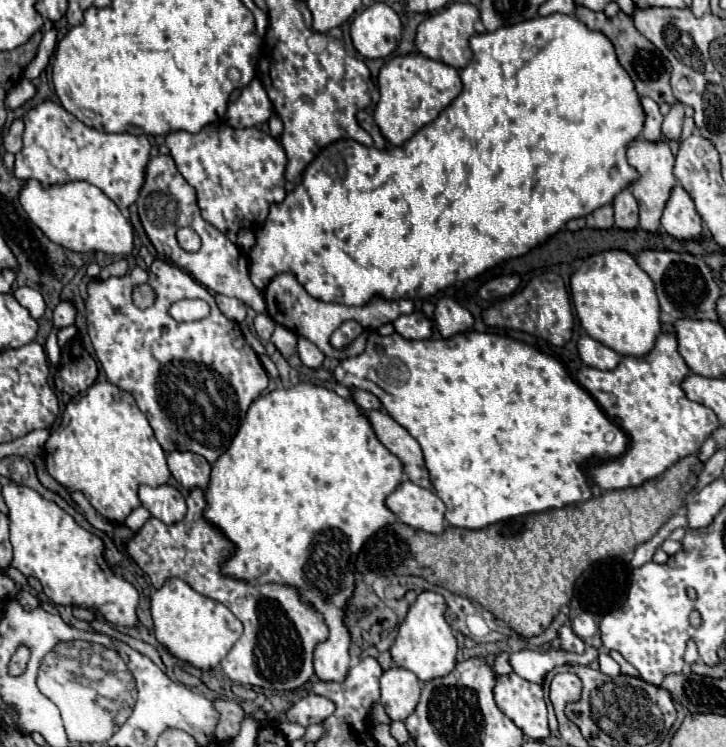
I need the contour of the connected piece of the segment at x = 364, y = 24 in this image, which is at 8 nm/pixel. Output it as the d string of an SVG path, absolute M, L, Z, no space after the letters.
M375 3L351 23L353 47L365 59L381 59L395 51L401 35L399 15L387 3Z

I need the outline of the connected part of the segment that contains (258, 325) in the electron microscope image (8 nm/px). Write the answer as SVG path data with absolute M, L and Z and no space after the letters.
M259 313L259 315L253 319L253 329L255 329L255 333L257 333L263 341L267 341L267 339L271 337L273 327L275 327L275 323L273 323L271 317L267 317L265 313Z

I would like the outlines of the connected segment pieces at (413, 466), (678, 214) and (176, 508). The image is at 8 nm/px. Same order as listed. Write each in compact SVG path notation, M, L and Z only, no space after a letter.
M369 411L367 419L377 435L377 439L403 463L403 473L419 487L433 489L419 443L385 411Z
M679 183L667 199L661 227L677 239L695 239L701 235L701 217L697 215L689 193Z
M141 485L139 487L139 499L141 505L157 519L161 519L163 523L171 525L177 523L185 517L185 497L183 493L173 487L173 485L159 485L159 487L149 487L149 485Z

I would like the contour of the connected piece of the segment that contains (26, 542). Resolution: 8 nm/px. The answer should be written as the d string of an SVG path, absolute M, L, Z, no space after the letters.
M11 482L2 489L4 501L9 508L10 542L13 547L13 567L19 569L23 575L33 575L41 581L43 591L51 603L57 605L79 605L87 609L99 611L109 623L121 625L121 627L133 627L137 625L137 603L139 593L131 583L125 583L119 579L111 567L103 559L103 541L85 531L81 525L73 521L69 513L65 513L61 507L57 507L53 501L43 499L39 493L25 485L17 485Z

